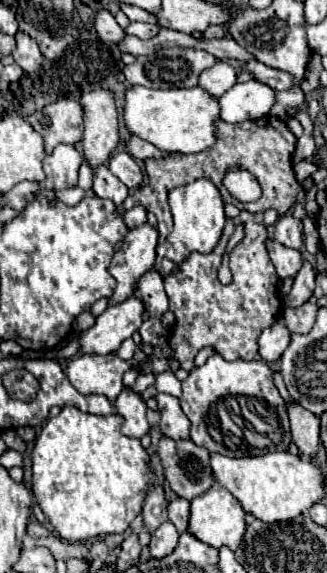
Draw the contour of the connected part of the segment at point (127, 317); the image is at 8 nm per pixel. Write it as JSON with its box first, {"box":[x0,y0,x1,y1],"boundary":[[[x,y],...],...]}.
{"box":[80,298,142,354],"boundary":[[[128,298],[122,304],[108,306],[90,326],[80,334],[80,354],[112,354],[120,344],[130,338],[142,324],[142,302]]]}

